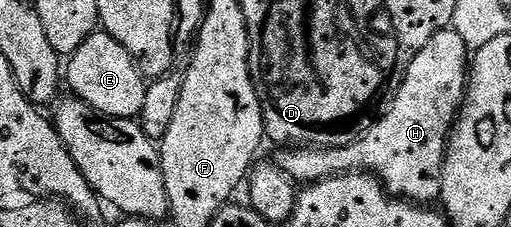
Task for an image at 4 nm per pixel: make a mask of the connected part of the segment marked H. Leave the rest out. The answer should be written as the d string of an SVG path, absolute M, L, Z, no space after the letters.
M445 28L417 51L401 87L368 133L345 149L295 147L280 152L283 154L277 158L277 164L288 177L299 183L323 181L340 173L369 173L379 178L390 196L430 206L440 200L443 160L451 130L465 100L468 80L467 44L455 29Z

